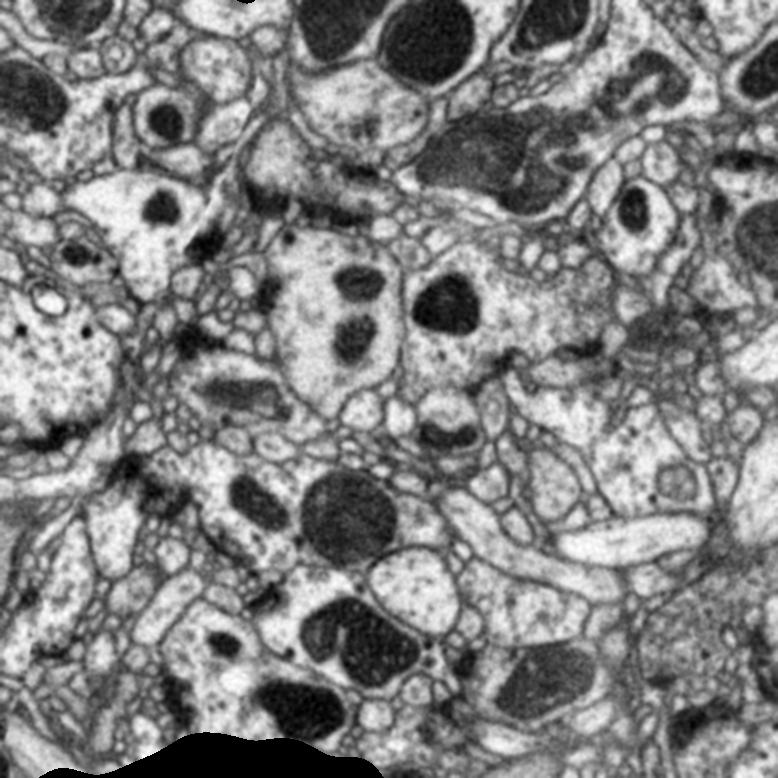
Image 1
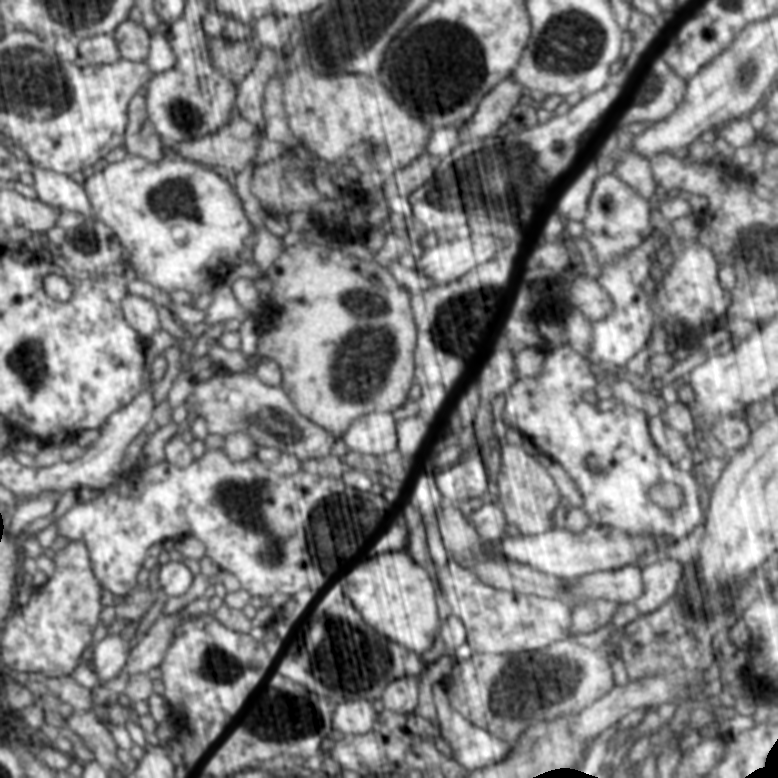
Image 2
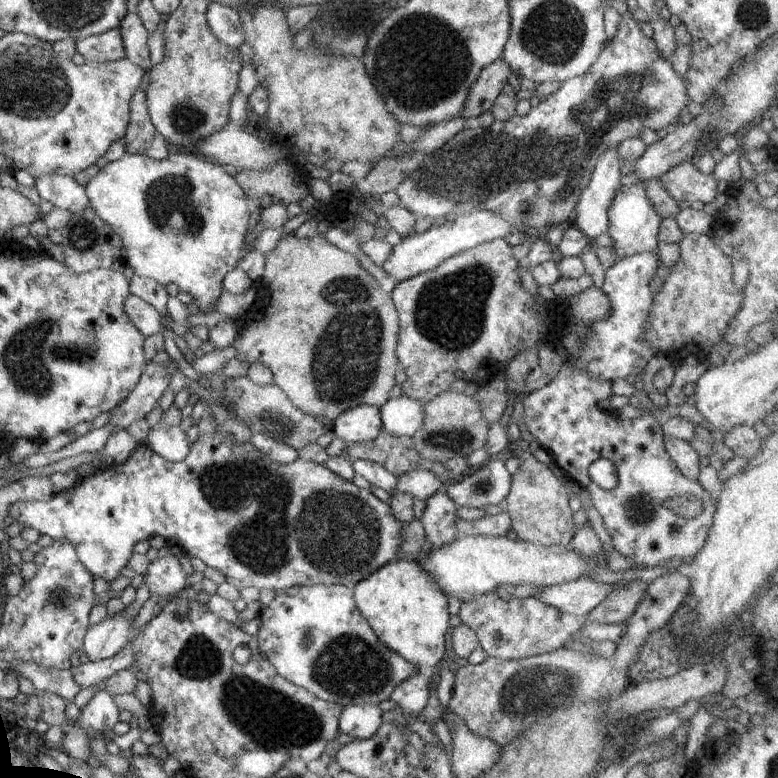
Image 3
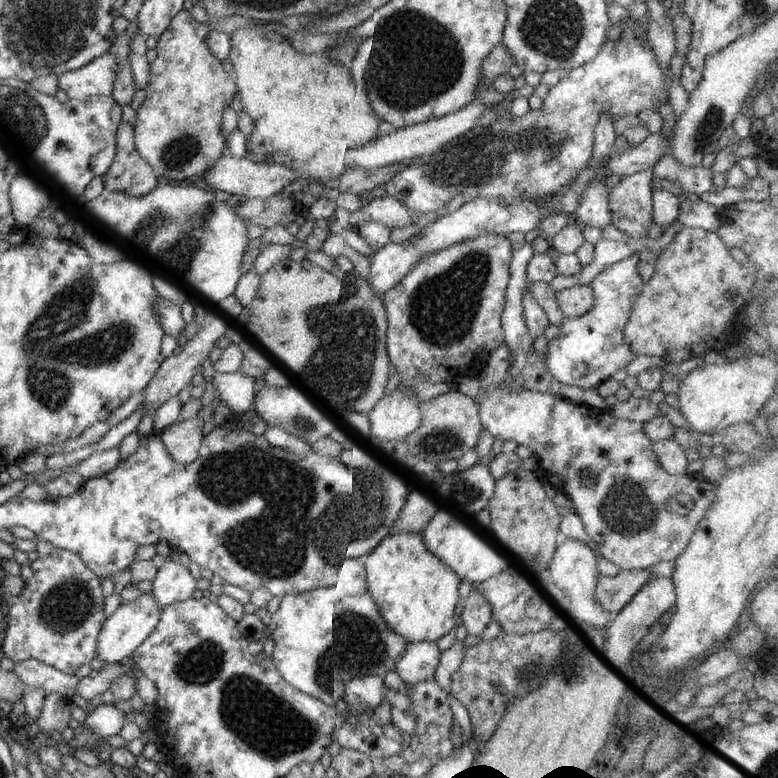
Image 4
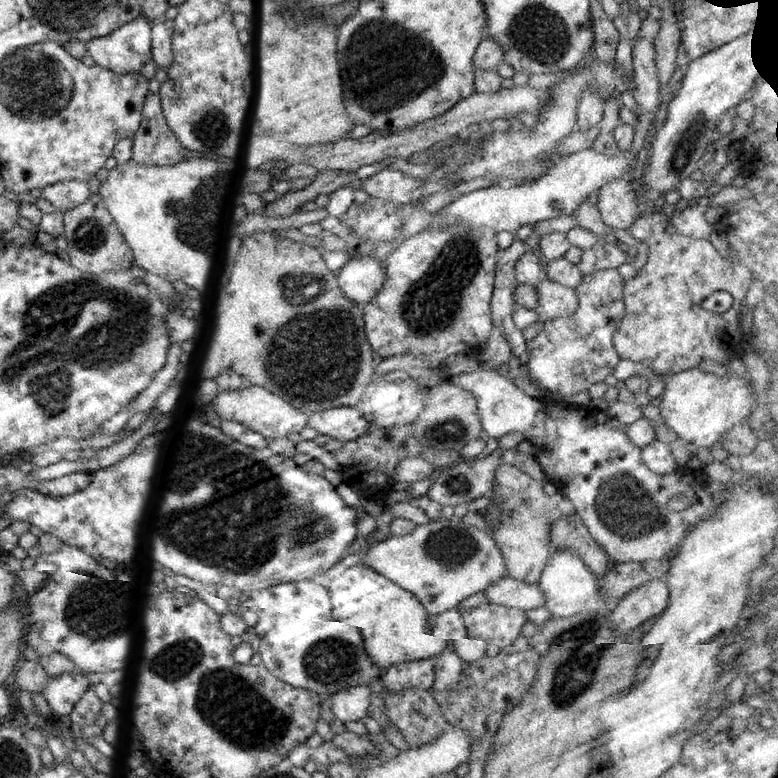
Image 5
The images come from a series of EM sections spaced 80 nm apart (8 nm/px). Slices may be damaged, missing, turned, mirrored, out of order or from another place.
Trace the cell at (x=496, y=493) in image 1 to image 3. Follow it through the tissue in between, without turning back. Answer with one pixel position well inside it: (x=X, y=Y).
(x=490, y=486)

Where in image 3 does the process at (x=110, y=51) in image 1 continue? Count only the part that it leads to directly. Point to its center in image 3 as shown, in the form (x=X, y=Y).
(x=136, y=38)

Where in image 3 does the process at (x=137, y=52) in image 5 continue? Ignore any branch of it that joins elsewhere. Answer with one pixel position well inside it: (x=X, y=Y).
(x=106, y=47)

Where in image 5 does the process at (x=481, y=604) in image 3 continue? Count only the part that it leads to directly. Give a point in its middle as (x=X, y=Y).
(x=495, y=627)

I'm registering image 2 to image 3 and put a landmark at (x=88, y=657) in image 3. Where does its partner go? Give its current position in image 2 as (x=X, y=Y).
(x=98, y=663)

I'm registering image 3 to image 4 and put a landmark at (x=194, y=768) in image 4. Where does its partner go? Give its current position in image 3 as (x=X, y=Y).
(x=189, y=762)

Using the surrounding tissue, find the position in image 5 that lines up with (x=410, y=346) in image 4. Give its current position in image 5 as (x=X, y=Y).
(x=393, y=342)

